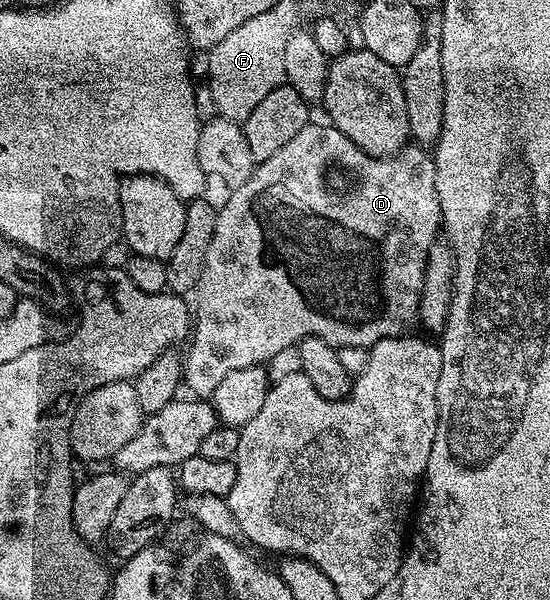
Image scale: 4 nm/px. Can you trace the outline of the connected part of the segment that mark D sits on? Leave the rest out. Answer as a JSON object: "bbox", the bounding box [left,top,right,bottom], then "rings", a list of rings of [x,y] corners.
{"bbox":[184,123,443,399],"rings":[[[311,123],[304,127],[304,131],[300,131],[300,135],[295,135],[292,143],[284,143],[284,147],[280,147],[280,151],[276,151],[276,155],[272,155],[268,159],[257,162],[254,167],[254,174],[249,177],[245,183],[238,189],[233,190],[229,194],[230,198],[226,201],[226,206],[223,209],[217,210],[218,218],[216,219],[216,231],[212,235],[212,247],[208,247],[208,259],[204,263],[204,271],[202,272],[202,282],[199,283],[196,290],[196,298],[198,297],[198,313],[196,309],[196,320],[192,325],[192,340],[189,342],[190,354],[184,357],[184,385],[191,389],[193,396],[198,399],[206,399],[214,394],[216,386],[223,381],[224,375],[228,375],[231,371],[240,371],[240,367],[248,367],[249,365],[262,365],[269,362],[272,357],[277,355],[289,345],[297,345],[304,337],[319,337],[325,341],[329,341],[335,347],[347,345],[348,347],[360,347],[361,349],[372,347],[380,339],[388,339],[389,337],[401,337],[409,334],[410,329],[415,327],[419,320],[418,305],[421,303],[422,284],[425,281],[425,267],[428,259],[429,249],[434,244],[439,236],[440,230],[443,228],[442,212],[440,211],[440,199],[436,191],[436,171],[434,170],[434,158],[421,145],[410,143],[406,148],[401,149],[399,153],[392,157],[369,157],[364,150],[356,147],[356,143],[352,143],[352,139],[348,139],[344,134],[335,129],[329,123],[317,125]]]}

